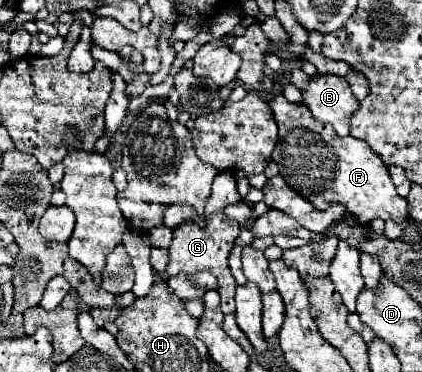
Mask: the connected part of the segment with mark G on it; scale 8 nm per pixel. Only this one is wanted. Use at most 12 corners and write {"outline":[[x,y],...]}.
{"outline":[[222,211],[172,233],[166,273],[212,271],[224,315],[236,283],[228,255],[240,235]]}

